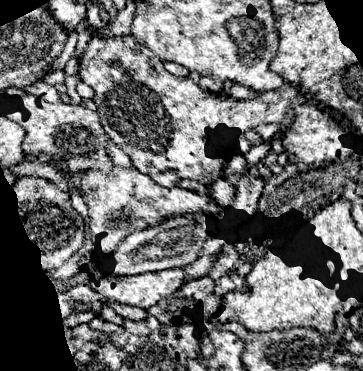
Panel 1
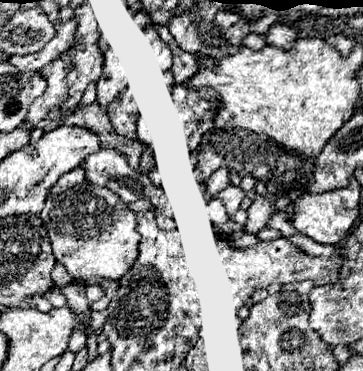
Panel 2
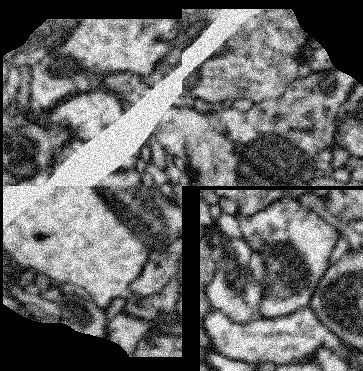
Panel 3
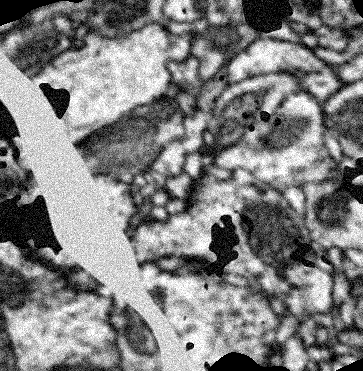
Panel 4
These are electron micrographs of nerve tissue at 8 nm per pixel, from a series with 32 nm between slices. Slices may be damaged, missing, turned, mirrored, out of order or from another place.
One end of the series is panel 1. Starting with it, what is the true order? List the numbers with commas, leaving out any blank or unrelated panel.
1, 4, 3, 2

